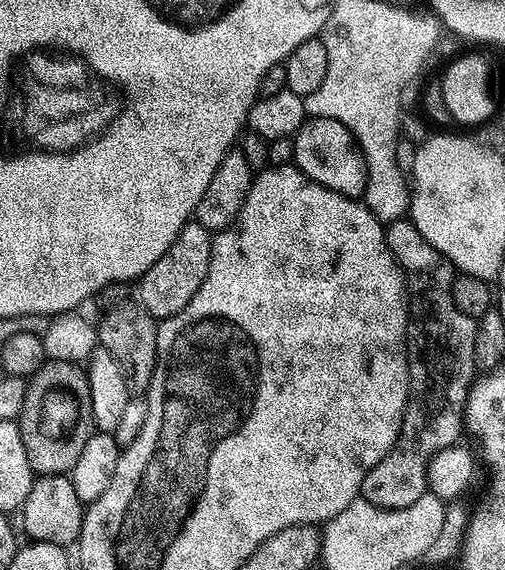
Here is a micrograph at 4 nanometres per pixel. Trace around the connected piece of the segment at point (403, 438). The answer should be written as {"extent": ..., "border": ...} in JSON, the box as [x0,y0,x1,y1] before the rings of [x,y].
{"extent":[361,218,479,510],"border":[[[406,218],[394,220],[385,225],[388,250],[402,267],[402,275],[406,277],[406,294],[410,302],[410,324],[406,328],[406,357],[408,358],[408,374],[410,375],[410,389],[408,402],[404,410],[404,418],[400,426],[398,441],[364,474],[361,499],[366,500],[377,508],[400,510],[404,506],[412,506],[416,498],[420,498],[428,490],[430,483],[430,463],[445,448],[453,448],[459,443],[464,429],[464,413],[469,402],[470,389],[476,379],[476,340],[478,338],[479,321],[474,320],[464,310],[460,310],[454,297],[454,277],[456,269],[452,261],[416,226]]]}

